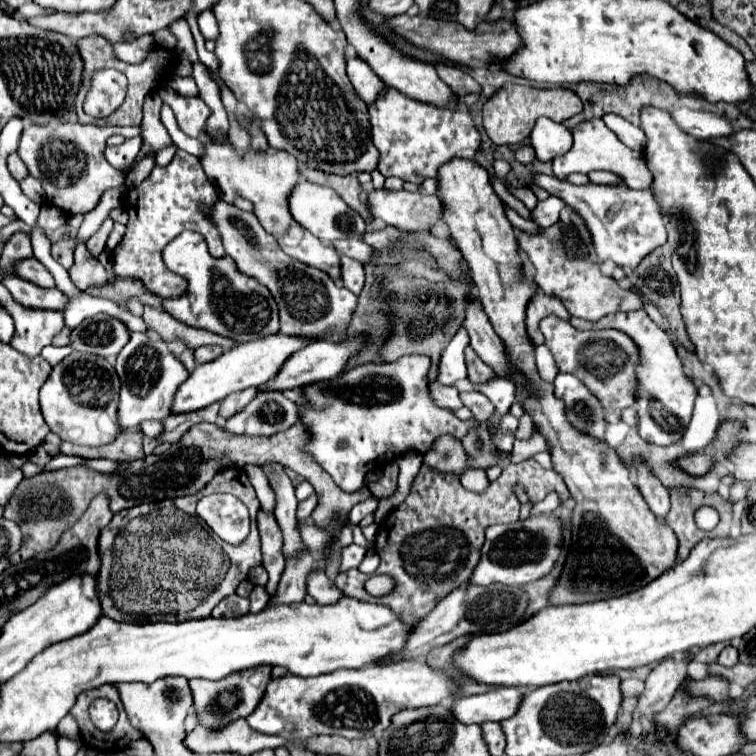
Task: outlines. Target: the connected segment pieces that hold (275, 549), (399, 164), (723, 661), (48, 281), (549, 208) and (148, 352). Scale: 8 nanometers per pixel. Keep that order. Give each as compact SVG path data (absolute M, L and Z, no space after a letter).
M264 511L258 513L258 529L262 537L262 566L268 571L269 576L265 587L269 596L273 597L279 583L279 559L284 559L282 537L274 515L268 515Z
M394 87L384 89L384 93L368 105L370 109L370 125L372 125L372 141L376 145L376 149L380 151L380 161L378 161L378 171L384 177L400 177L402 181L410 181L414 185L422 185L424 179L428 177L438 177L438 169L452 161L454 157L460 159L474 159L478 147L480 147L480 133L470 117L468 107L458 99L456 107L436 107L424 101L416 101L406 97L404 93L396 91Z
M730 645L730 647L726 647L726 649L720 653L718 663L720 663L720 665L724 665L724 667L734 667L734 665L738 663L738 651L736 651L732 645Z
M34 257L24 259L24 261L18 261L16 263L16 273L22 279L26 279L26 281L38 285L38 287L44 287L44 289L54 287L54 279L52 279L50 271L38 259L34 259Z
M548 197L548 199L536 203L536 207L530 211L530 217L538 227L544 229L558 221L562 207L564 207L564 201L560 201L558 197Z
M146 333L130 335L130 341L118 353L116 373L122 381L122 393L120 393L120 405L118 405L120 431L140 427L142 421L150 421L150 419L164 421L170 415L176 389L188 379L188 371L168 351L168 345L162 339L150 337Z

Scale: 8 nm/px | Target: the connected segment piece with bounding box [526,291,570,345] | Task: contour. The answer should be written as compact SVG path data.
M536 291L536 295L532 297L528 311L526 311L526 327L530 331L530 337L534 341L534 345L542 345L544 343L544 335L538 329L540 319L548 317L548 315L556 315L560 319L570 319L570 313L564 309L564 305L560 305L560 301L556 301L554 297L544 295L542 291Z

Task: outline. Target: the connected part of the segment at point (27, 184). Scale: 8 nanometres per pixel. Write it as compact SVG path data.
M24 177L22 181L20 181L20 189L22 189L22 193L28 197L28 199L32 199L32 201L36 201L36 203L42 203L44 201L44 191L40 189L40 183L34 179L34 177Z

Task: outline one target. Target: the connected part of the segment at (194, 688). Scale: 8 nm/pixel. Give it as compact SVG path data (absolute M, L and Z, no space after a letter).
M258 665L258 667L250 667L250 669L242 669L236 673L230 673L224 679L218 681L208 681L208 679L190 679L190 691L192 691L192 699L194 699L194 713L198 717L198 723L206 729L224 729L226 725L230 725L236 719L244 719L248 717L256 705L260 703L270 677L272 667L270 665Z

